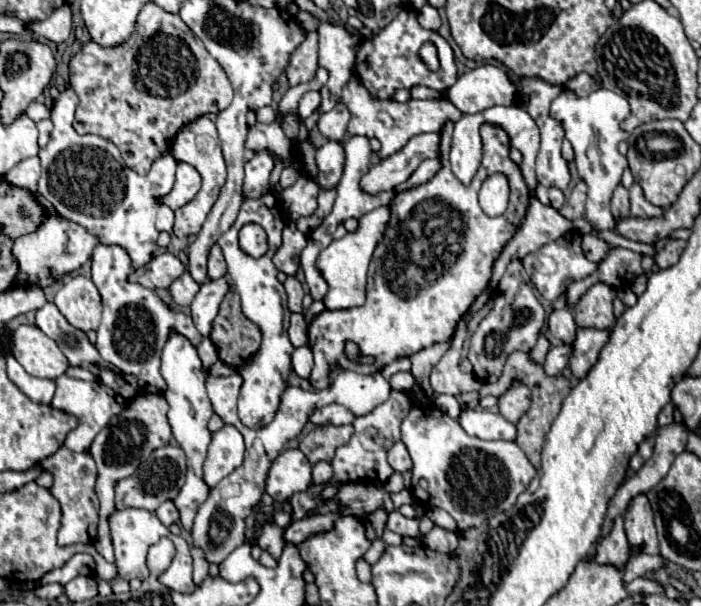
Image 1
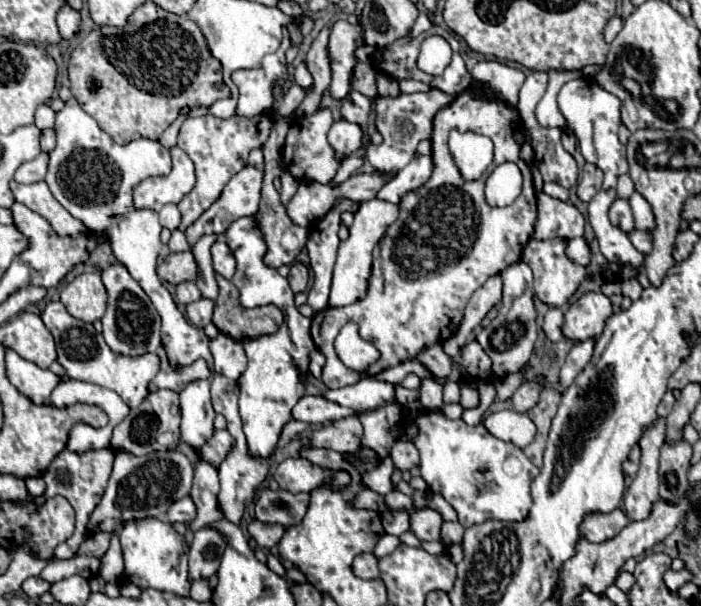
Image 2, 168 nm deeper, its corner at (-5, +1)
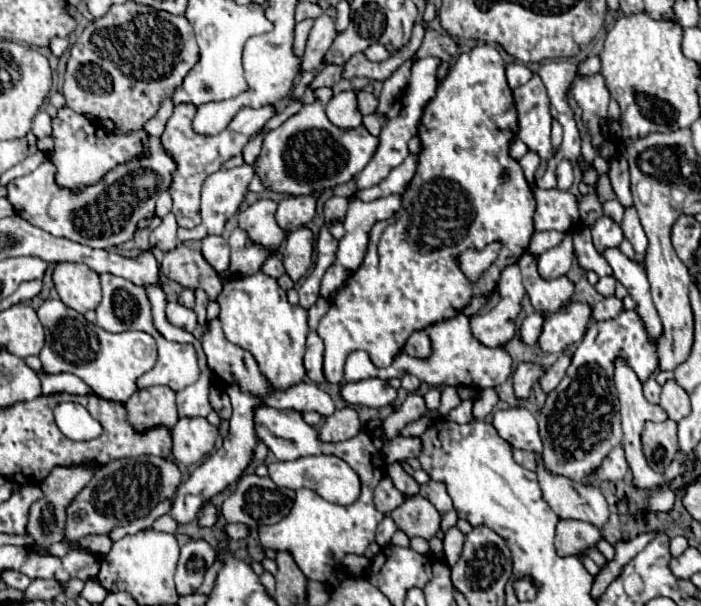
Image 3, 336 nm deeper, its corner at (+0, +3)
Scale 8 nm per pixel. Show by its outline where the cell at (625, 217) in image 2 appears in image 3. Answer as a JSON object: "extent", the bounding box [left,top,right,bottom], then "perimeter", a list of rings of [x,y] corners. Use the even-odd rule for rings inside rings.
{"extent":[590,217,624,255],"perimeter":[[[600,217],[590,231],[592,231],[592,243],[600,255],[604,253],[604,247],[618,247],[624,239],[620,225],[614,223],[610,217]]]}

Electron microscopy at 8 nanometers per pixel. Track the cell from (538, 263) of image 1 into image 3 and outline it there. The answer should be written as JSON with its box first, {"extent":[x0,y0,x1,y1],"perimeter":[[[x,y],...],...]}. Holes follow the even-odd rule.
{"extent":[518,253,574,315],"perimeter":[[[524,253],[518,261],[518,267],[522,271],[522,281],[532,307],[542,315],[550,315],[570,301],[574,293],[574,285],[566,277],[558,277],[552,281],[542,279],[536,271],[536,261],[538,261],[536,257]]]}

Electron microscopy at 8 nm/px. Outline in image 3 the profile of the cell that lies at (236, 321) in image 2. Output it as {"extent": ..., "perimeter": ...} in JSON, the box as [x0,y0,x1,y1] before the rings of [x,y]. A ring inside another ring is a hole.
{"extent":[160,243,222,301],"perimeter":[[[178,243],[176,249],[164,253],[160,271],[168,279],[178,281],[188,289],[204,289],[210,301],[214,301],[222,291],[218,273],[206,263],[200,251],[190,249],[184,243]]]}

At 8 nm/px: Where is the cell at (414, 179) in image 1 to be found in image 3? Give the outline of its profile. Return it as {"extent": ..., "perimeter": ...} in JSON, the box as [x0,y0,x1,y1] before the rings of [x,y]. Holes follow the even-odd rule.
{"extent":[356,155,416,201],"perimeter":[[[408,155],[404,159],[404,163],[400,163],[396,169],[392,169],[384,181],[380,181],[378,185],[374,185],[370,189],[358,191],[356,197],[360,197],[362,201],[374,201],[374,199],[388,197],[394,193],[404,193],[406,185],[414,177],[414,173],[416,173],[416,155]]]}

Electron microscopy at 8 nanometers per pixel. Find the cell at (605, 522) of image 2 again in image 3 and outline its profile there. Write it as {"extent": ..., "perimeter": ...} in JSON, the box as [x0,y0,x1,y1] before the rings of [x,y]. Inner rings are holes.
{"extent":[536,457,608,527],"perimeter":[[[540,457],[536,465],[544,501],[558,517],[580,519],[596,527],[602,527],[608,521],[608,503],[596,485],[576,483],[564,475],[554,475],[544,467]]]}

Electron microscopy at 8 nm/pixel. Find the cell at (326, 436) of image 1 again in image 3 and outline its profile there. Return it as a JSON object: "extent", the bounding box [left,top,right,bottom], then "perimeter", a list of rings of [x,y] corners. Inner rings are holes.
{"extent":[318,407,362,443],"perimeter":[[[342,407],[342,409],[336,409],[330,417],[326,417],[318,435],[322,441],[336,443],[336,441],[352,439],[360,431],[362,431],[362,421],[358,413],[352,407]]]}

